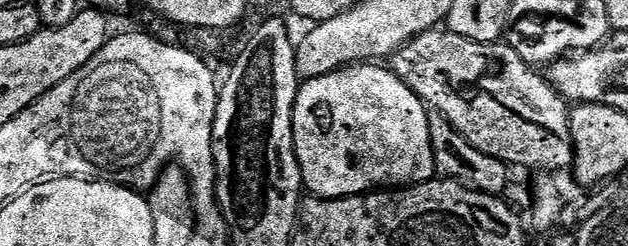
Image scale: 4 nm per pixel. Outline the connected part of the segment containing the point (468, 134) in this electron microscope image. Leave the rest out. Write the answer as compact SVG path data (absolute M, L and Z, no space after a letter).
M434 29L432 31L424 31L423 34L417 35L413 40L411 40L410 43L405 43L401 46L401 48L398 51L393 52L391 56L391 69L396 73L404 83L408 87L410 87L415 94L417 94L422 103L428 105L436 114L442 115L450 123L450 125L453 126L454 129L460 133L463 138L468 141L471 145L475 145L475 149L479 149L483 153L487 153L491 157L495 157L500 163L504 163L506 165L512 165L514 168L517 167L541 167L537 169L544 169L546 172L549 173L557 173L557 170L560 169L560 167L565 167L565 169L572 168L573 165L573 142L571 141L571 129L569 128L569 107L567 106L566 100L561 98L561 94L559 94L554 87L551 86L551 84L548 81L548 78L544 74L541 75L539 72L540 70L534 69L530 64L527 64L523 61L523 57L519 57L519 53L515 53L515 49L511 49L504 43L504 41L498 41L496 43L480 43L479 41L467 41L467 37L459 37L455 33L451 33L448 31L448 29Z

